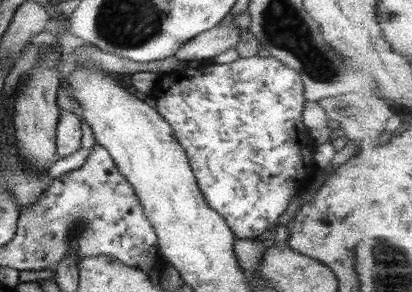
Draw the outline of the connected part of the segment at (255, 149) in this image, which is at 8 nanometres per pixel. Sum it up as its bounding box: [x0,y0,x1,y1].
[156,55,321,240]

